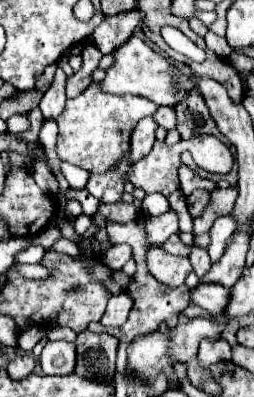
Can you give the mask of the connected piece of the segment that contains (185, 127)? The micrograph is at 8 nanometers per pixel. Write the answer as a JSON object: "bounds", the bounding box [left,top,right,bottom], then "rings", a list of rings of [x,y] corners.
{"bounds":[175,91,236,158],"rings":[[[191,91],[189,97],[175,107],[175,111],[177,111],[177,131],[179,131],[181,139],[191,139],[191,135],[207,133],[207,135],[213,135],[213,137],[217,137],[228,145],[234,158],[236,157],[235,148],[229,143],[228,139],[221,134],[217,125],[213,123],[211,115],[209,115],[209,111],[207,111],[207,105],[205,105],[203,97],[201,97],[197,91]]]}

